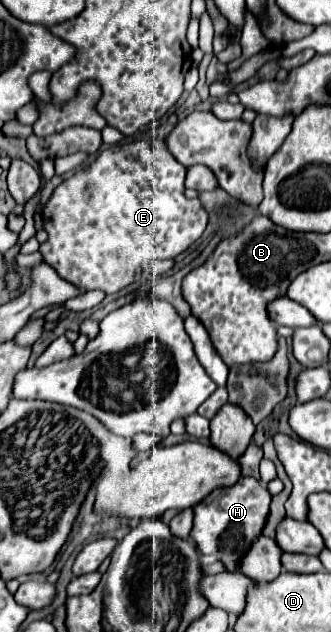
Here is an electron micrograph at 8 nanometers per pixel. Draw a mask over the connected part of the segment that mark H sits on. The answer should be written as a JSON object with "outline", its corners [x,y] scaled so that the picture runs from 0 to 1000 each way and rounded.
{"outline":[[[728,755],[704,771],[644,777],[625,790],[583,802],[583,837],[577,853],[607,878],[650,878],[680,894],[680,903],[704,907],[722,900],[728,881],[764,862],[764,853],[789,850],[819,799],[819,780],[795,764],[758,755]]]}

